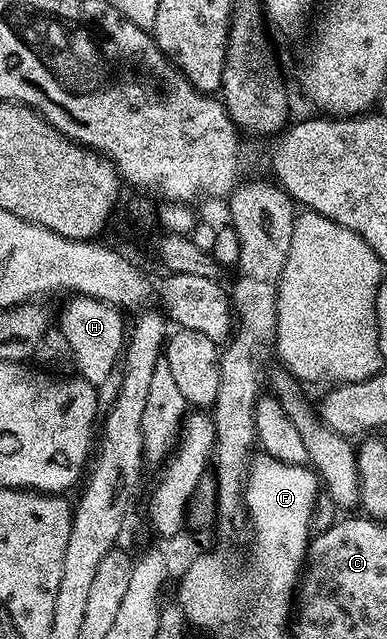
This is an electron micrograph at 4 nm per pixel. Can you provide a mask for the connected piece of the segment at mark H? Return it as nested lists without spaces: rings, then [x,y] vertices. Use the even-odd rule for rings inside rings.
[[[78,294],[61,313],[61,322],[59,322],[60,331],[70,343],[72,358],[77,358],[81,365],[80,376],[89,383],[99,385],[104,379],[110,378],[114,374],[113,366],[118,366],[119,360],[123,355],[123,348],[127,342],[127,319],[125,319],[120,310],[114,307],[112,303],[104,303],[102,299],[90,299],[87,295]]]

